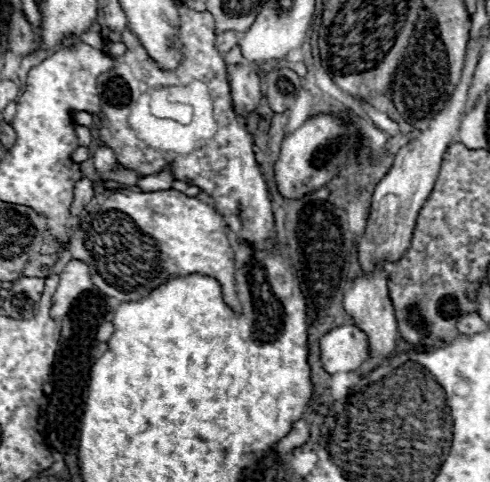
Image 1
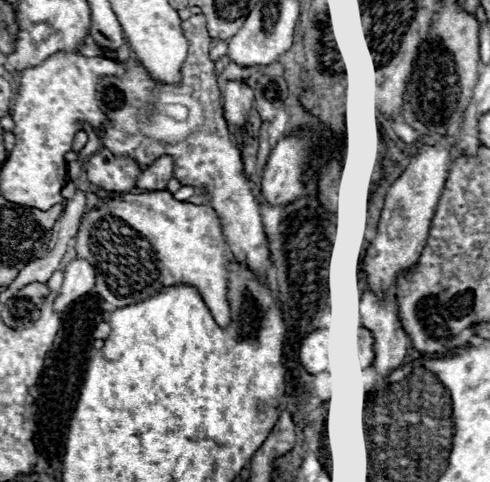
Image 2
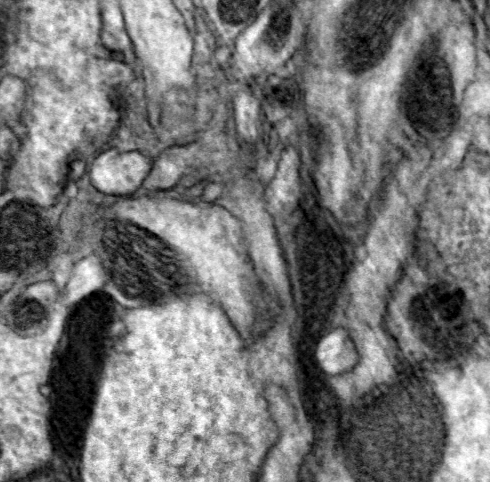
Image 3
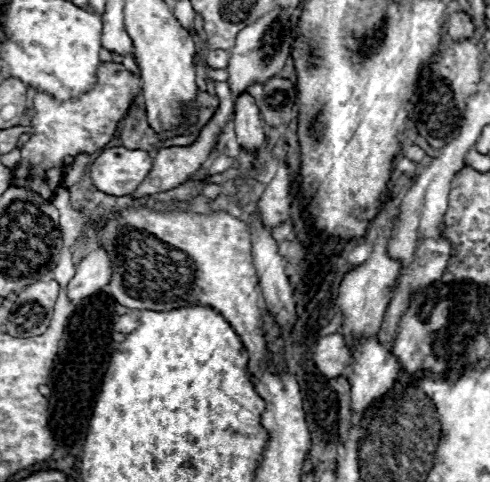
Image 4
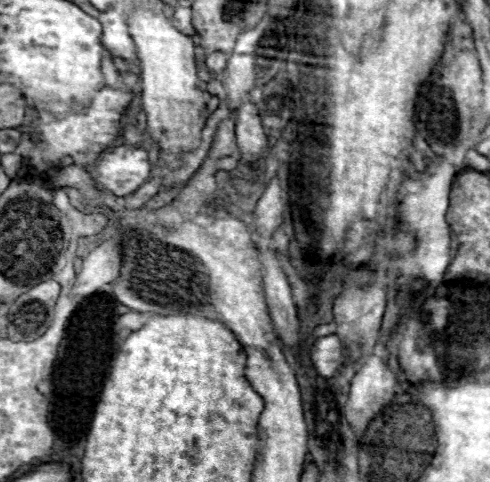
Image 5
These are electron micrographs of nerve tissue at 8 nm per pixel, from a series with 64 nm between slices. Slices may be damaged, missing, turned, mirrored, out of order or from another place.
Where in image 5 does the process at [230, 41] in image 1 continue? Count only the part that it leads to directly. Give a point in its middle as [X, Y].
[215, 63]

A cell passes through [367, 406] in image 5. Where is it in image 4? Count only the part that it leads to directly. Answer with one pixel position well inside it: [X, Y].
[375, 371]

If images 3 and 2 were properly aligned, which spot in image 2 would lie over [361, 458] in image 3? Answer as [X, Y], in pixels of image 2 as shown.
[374, 457]

